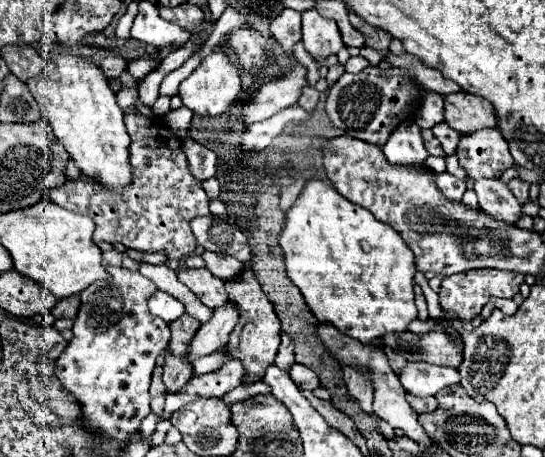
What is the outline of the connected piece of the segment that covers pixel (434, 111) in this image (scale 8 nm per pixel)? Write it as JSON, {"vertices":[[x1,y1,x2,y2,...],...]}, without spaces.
{"vertices":[[428,92,416,116,418,116,416,124,420,128,434,128,436,124,442,124,444,122,444,98,436,92]]}

